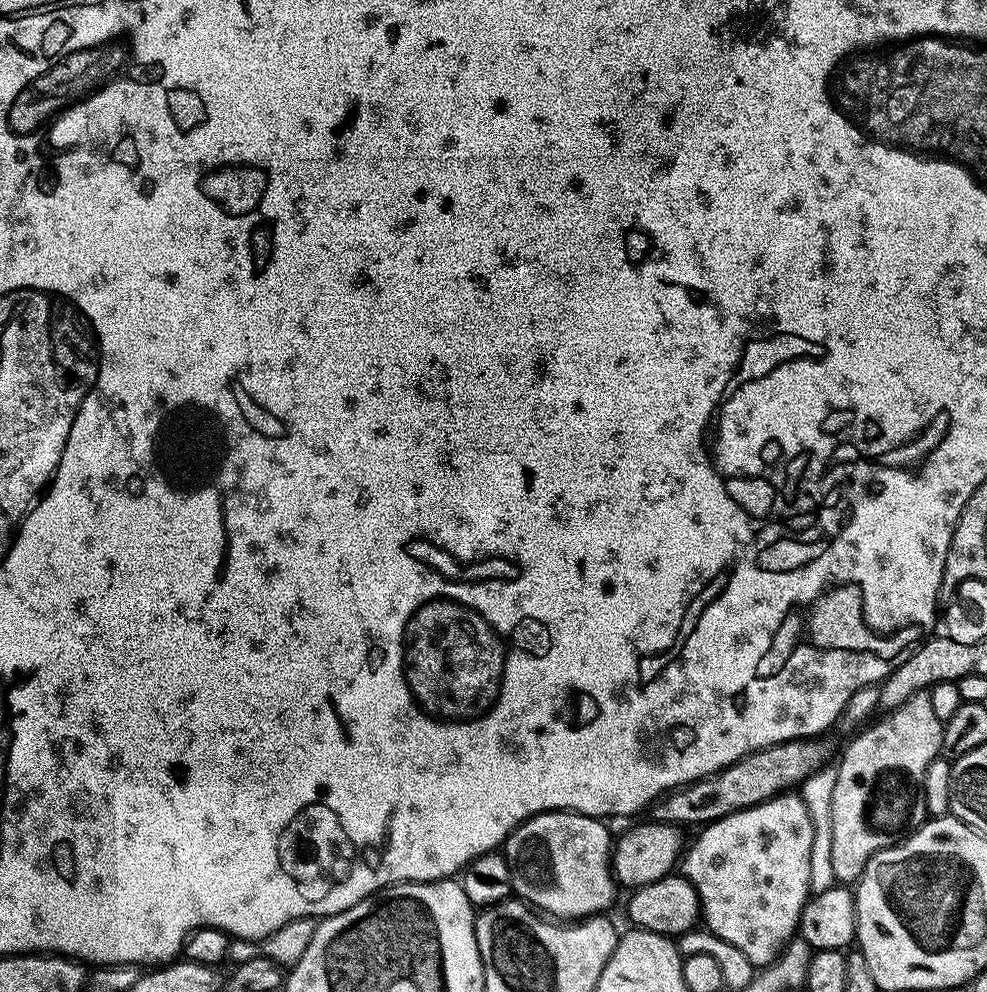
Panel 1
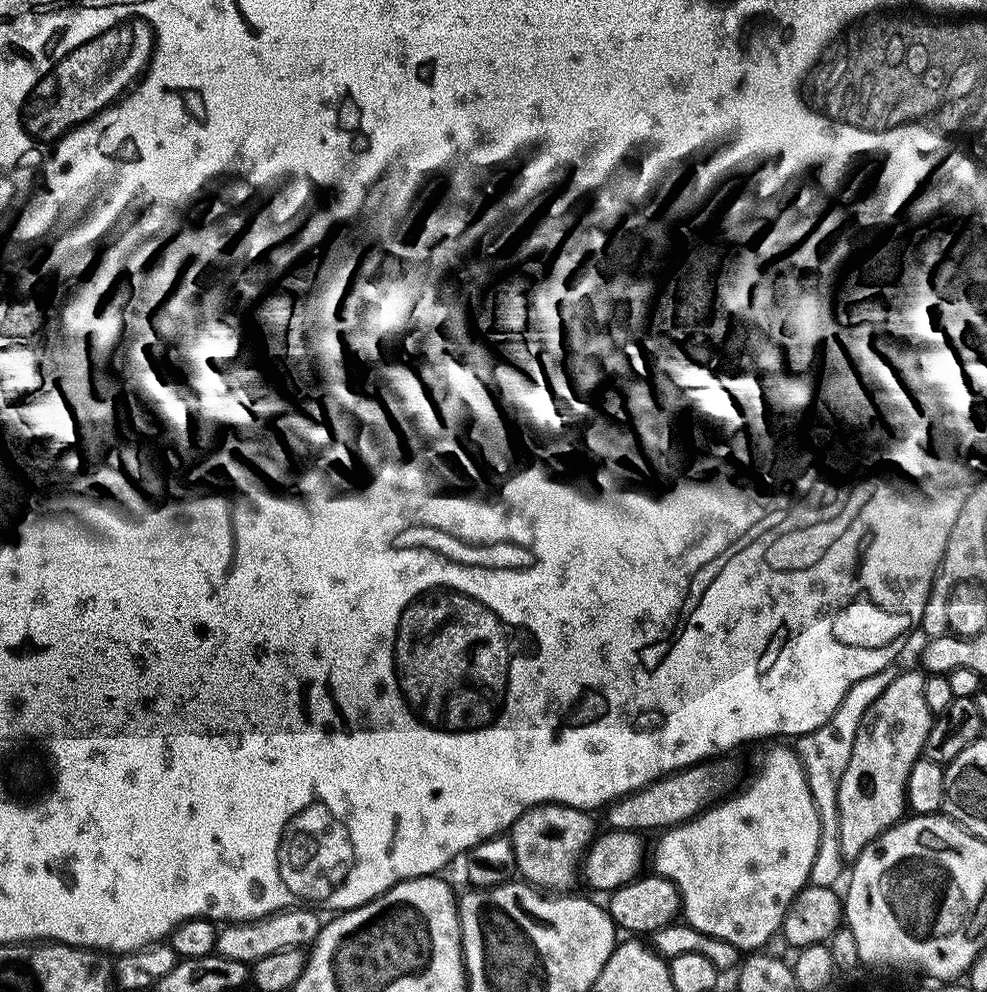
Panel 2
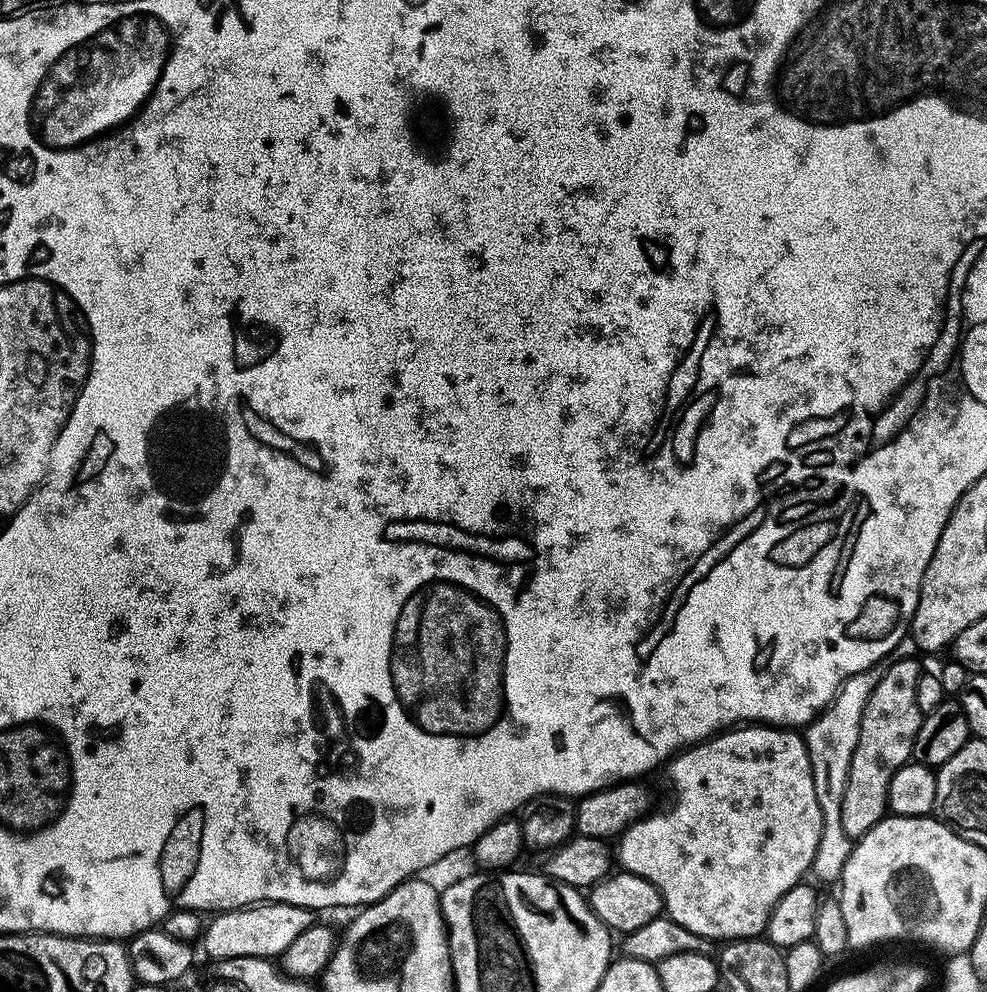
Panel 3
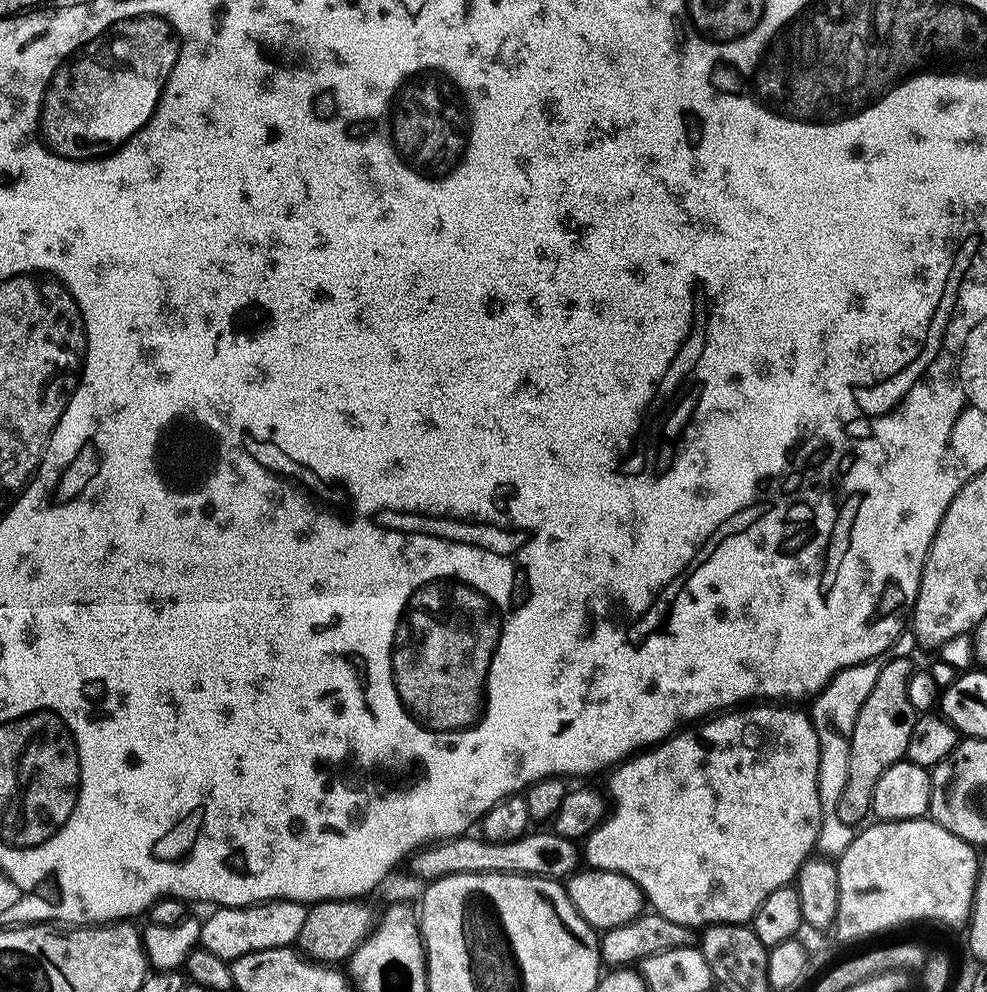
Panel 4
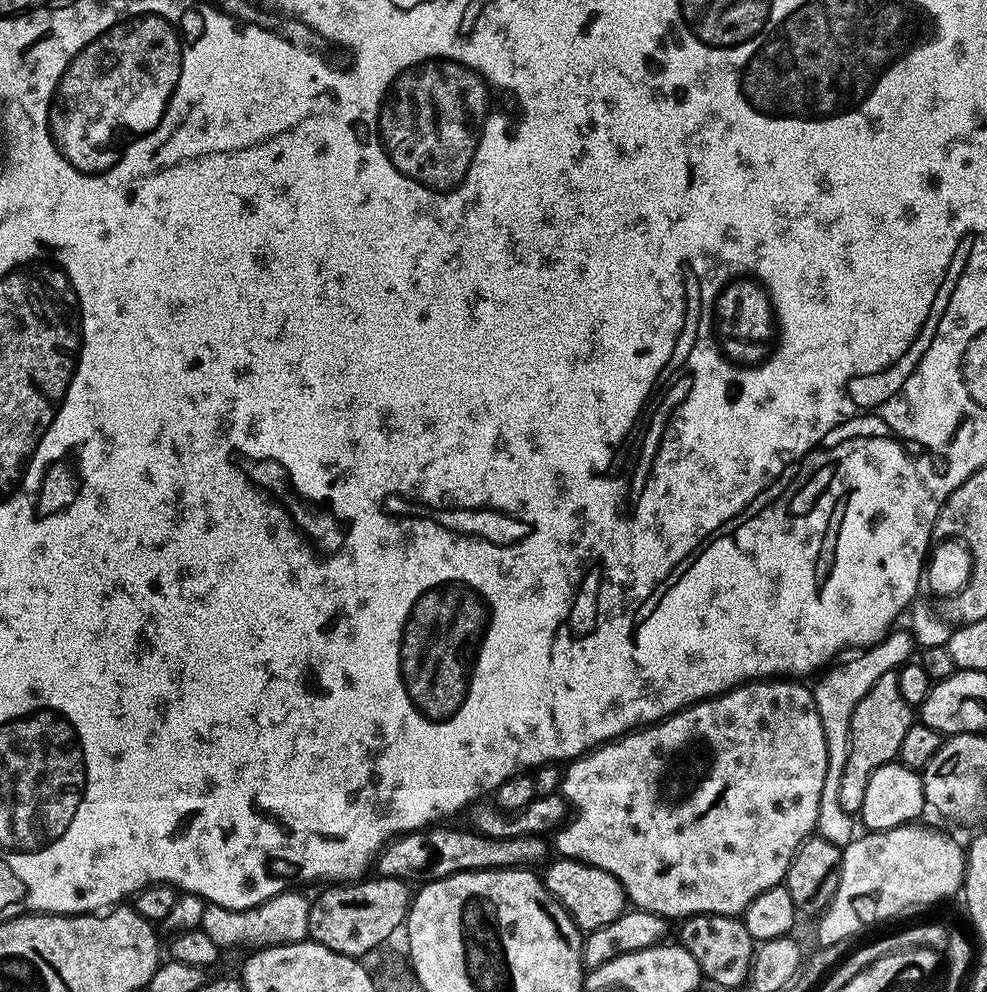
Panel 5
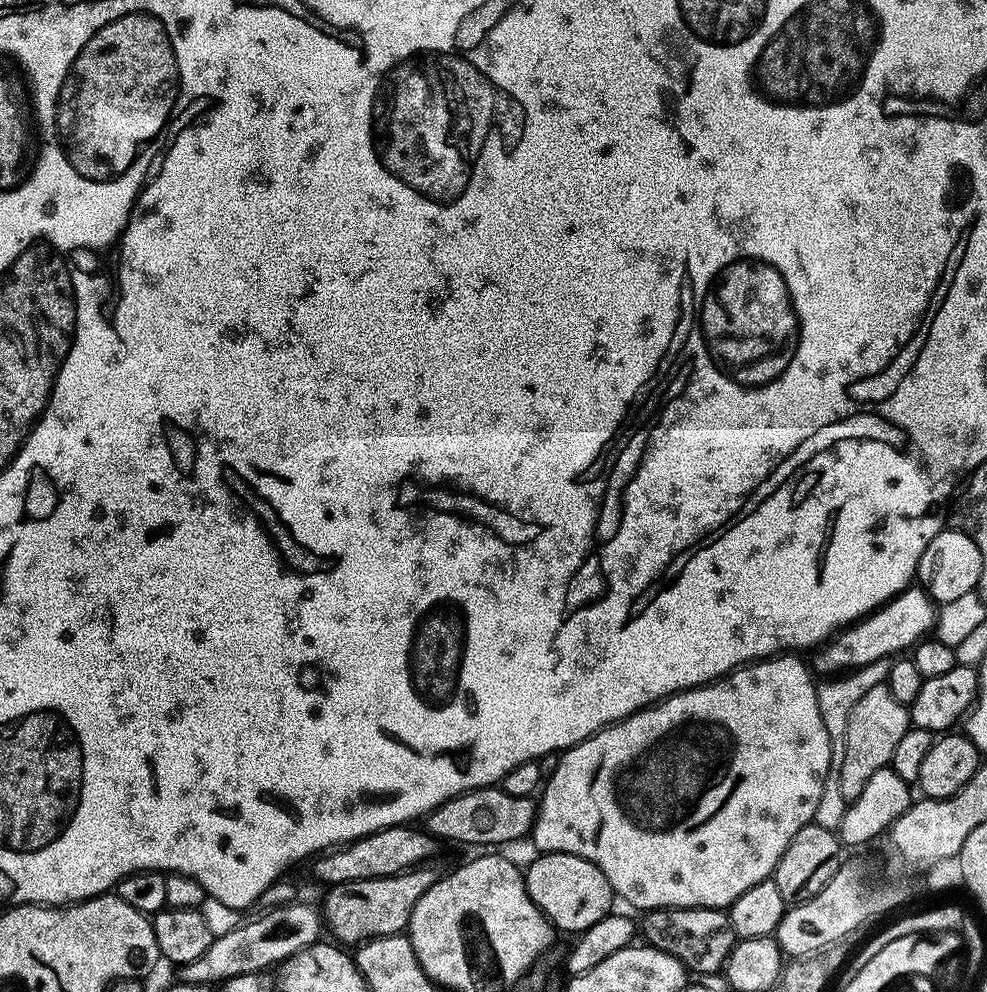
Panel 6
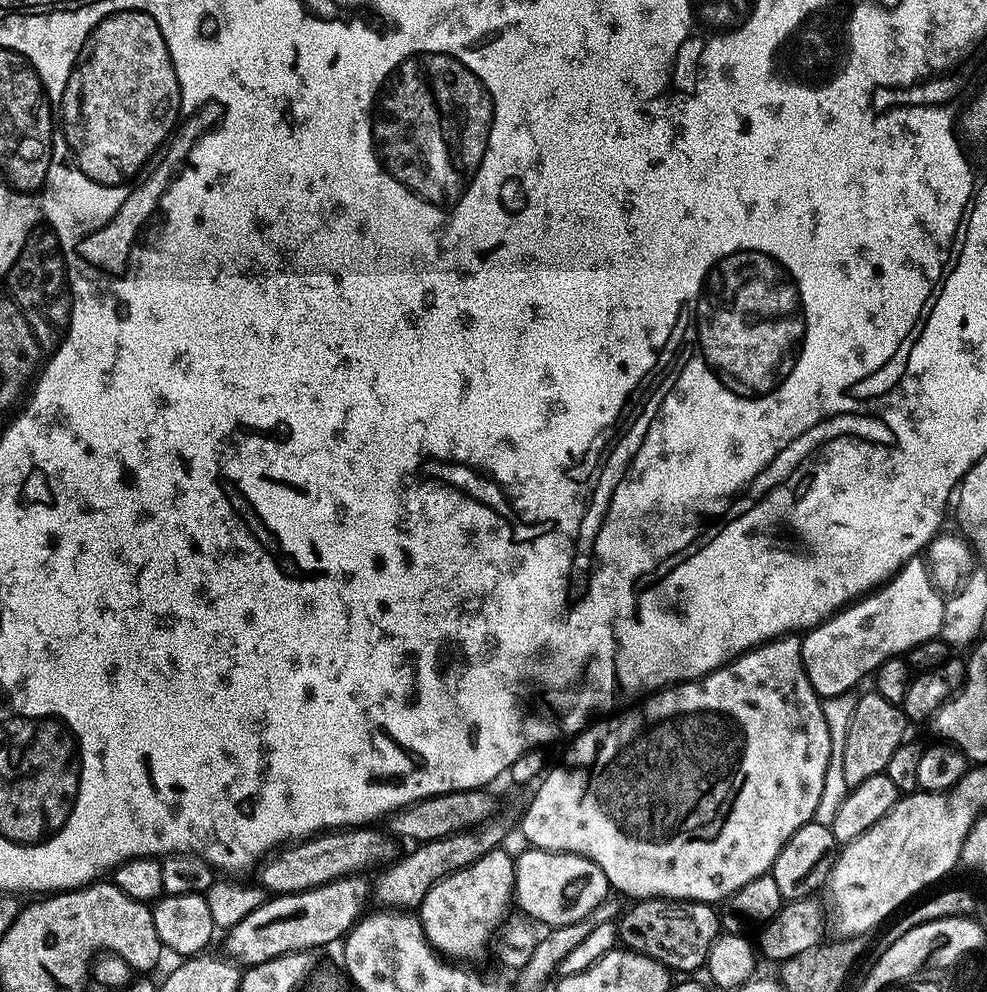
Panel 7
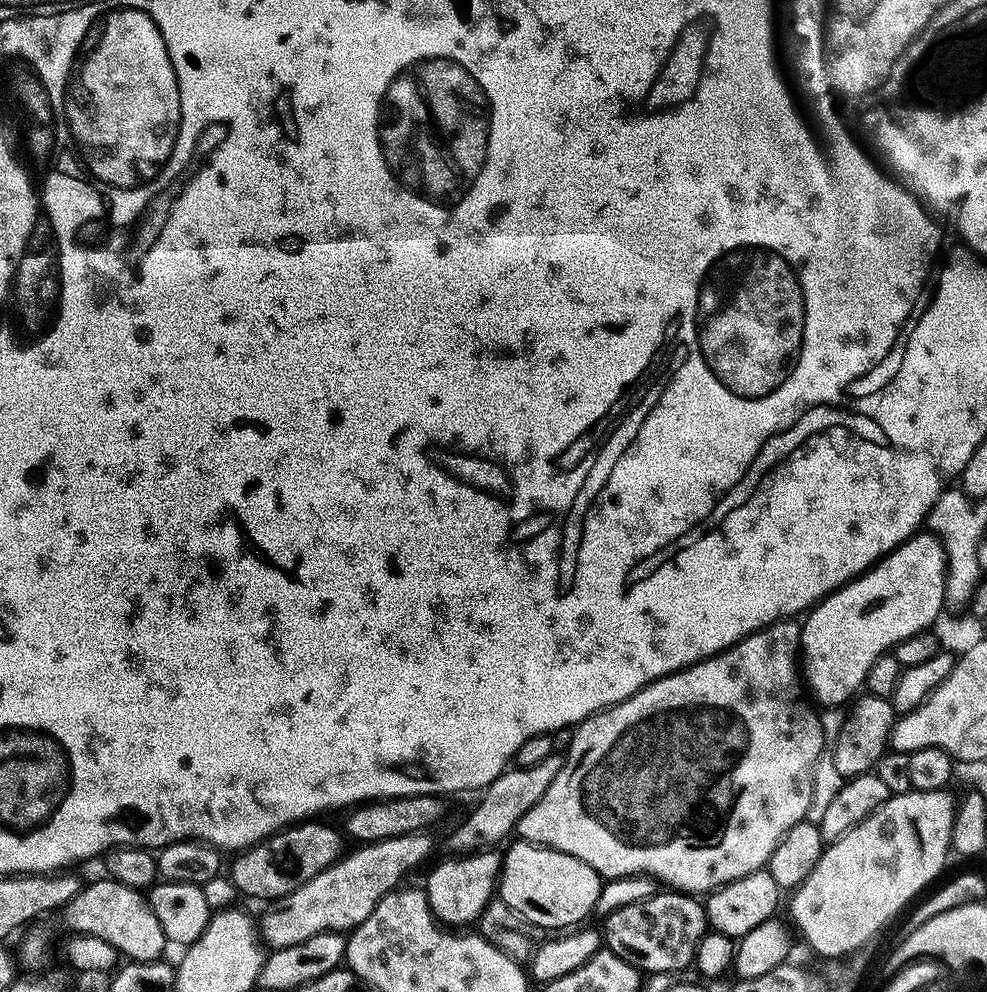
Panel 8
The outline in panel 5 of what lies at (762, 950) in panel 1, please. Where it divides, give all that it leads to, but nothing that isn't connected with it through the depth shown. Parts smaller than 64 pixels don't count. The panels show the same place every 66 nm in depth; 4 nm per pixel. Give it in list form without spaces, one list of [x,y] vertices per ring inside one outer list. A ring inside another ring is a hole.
[[[761,678],[755,682],[741,684],[739,688],[733,688],[722,696],[713,696],[711,700],[691,704],[689,708],[682,709],[675,716],[670,716],[659,724],[649,724],[621,736],[618,740],[613,740],[610,744],[600,745],[579,760],[571,761],[564,772],[562,796],[572,803],[576,817],[555,833],[557,834],[556,844],[554,840],[555,851],[557,848],[563,859],[577,860],[579,864],[589,864],[598,870],[606,870],[606,874],[618,880],[629,901],[641,912],[652,912],[672,922],[680,922],[690,916],[743,917],[746,909],[762,893],[768,892],[771,888],[779,888],[785,883],[796,851],[817,831],[815,819],[810,818],[810,810],[822,806],[822,790],[826,786],[828,769],[828,747],[826,730],[822,730],[822,718],[818,718],[818,706],[813,689],[809,685],[807,688],[804,684],[807,683],[797,682],[792,678]],[[699,764],[704,773],[701,774],[700,781],[696,781],[695,772]],[[708,888],[716,888],[716,893],[712,896],[716,904],[708,904]],[[731,888],[740,888],[741,896],[737,900],[732,900],[731,894],[728,893]]]

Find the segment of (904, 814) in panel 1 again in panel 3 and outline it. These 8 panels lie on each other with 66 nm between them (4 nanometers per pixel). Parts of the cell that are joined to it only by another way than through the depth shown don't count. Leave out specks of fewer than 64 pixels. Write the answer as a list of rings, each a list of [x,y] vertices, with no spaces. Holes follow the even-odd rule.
[[[913,658],[889,663],[882,682],[878,682],[878,690],[874,690],[866,705],[866,714],[862,714],[862,738],[858,738],[858,750],[854,750],[850,782],[846,786],[846,798],[842,802],[842,826],[854,842],[870,834],[870,830],[874,830],[874,826],[878,826],[889,815],[888,795],[892,777],[912,760],[914,738],[918,738],[918,730],[926,715],[925,709],[920,709],[920,679],[924,676],[924,668],[918,661],[919,659]]]

